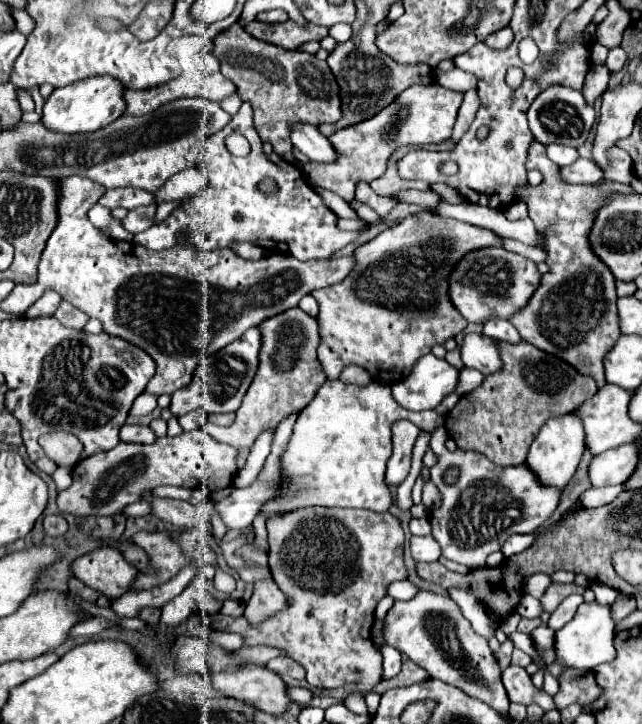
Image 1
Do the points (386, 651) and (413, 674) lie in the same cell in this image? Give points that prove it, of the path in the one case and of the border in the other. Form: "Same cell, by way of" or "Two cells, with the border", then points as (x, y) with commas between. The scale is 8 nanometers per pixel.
Two cells, with the border (382, 680), (392, 679), (400, 673), (402, 667), (401, 654)

